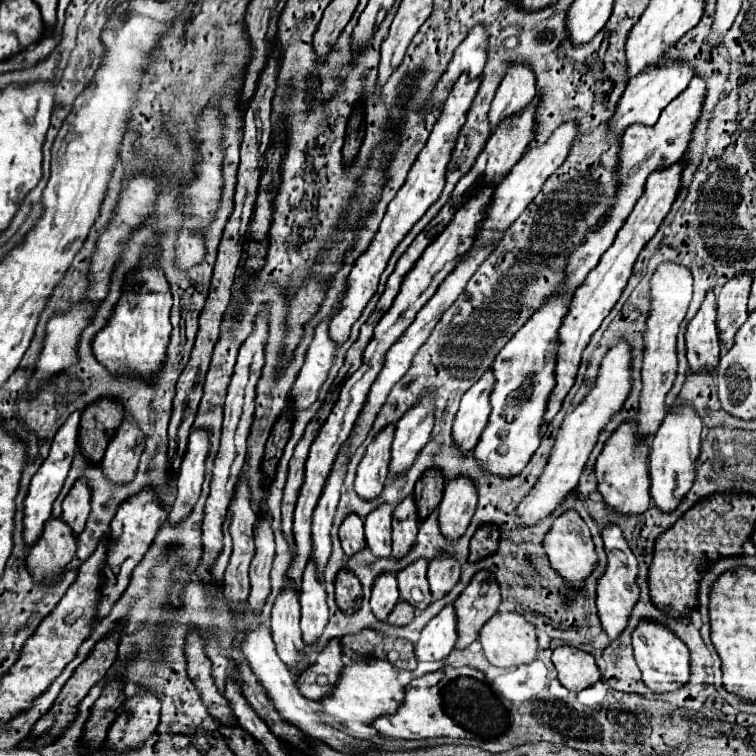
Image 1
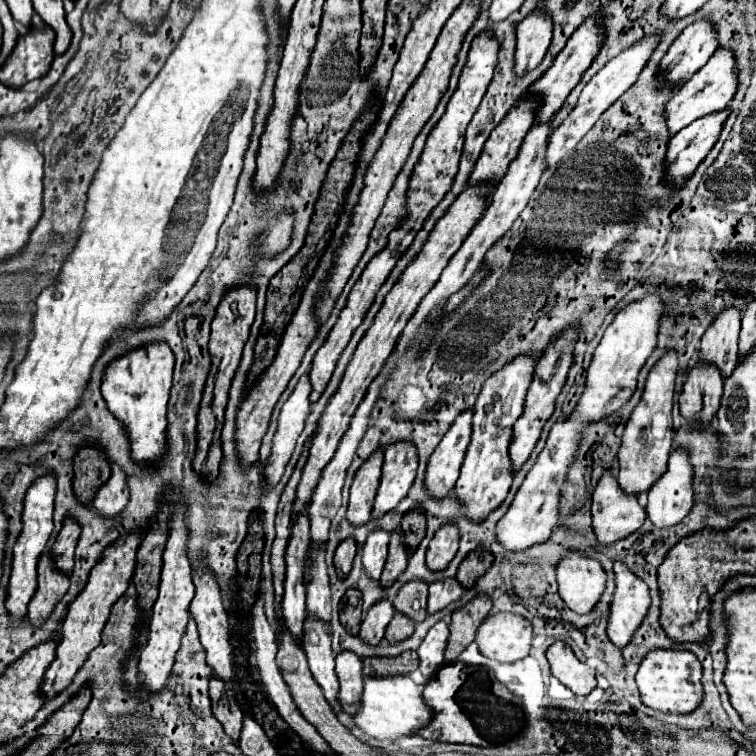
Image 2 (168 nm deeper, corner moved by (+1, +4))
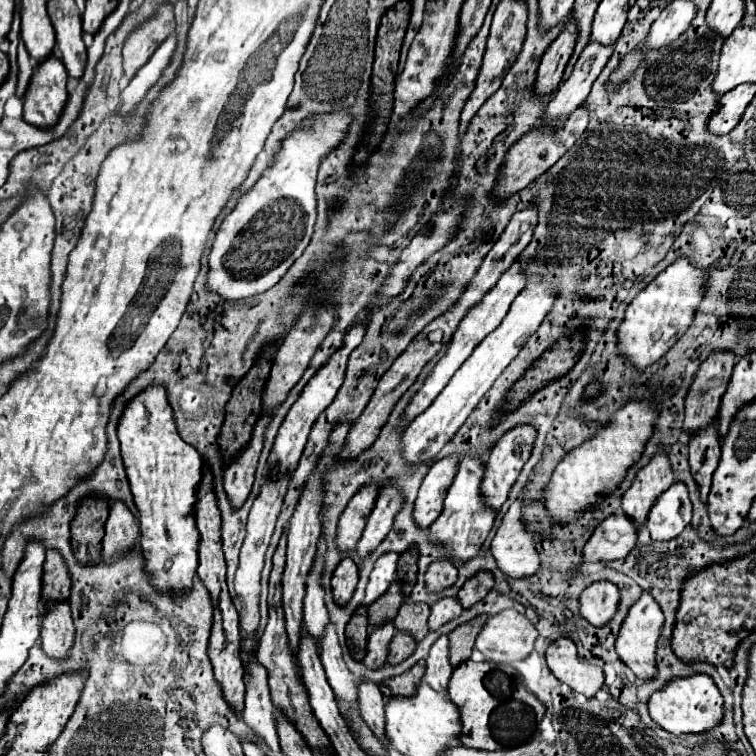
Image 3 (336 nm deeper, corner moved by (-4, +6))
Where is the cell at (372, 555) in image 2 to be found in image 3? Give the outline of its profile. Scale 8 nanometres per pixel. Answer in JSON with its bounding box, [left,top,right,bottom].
[365,551,399,605]

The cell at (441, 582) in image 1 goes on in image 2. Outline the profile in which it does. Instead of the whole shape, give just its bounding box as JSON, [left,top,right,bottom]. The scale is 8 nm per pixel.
[426,579,462,613]

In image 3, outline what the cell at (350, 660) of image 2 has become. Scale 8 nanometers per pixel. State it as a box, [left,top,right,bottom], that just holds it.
[357,679,385,737]

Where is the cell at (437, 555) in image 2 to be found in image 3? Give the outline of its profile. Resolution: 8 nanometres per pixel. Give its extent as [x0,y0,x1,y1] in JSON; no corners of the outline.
[425,559,457,591]

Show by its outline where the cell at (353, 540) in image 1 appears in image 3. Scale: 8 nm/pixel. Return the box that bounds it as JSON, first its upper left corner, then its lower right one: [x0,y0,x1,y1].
[331,559,359,605]

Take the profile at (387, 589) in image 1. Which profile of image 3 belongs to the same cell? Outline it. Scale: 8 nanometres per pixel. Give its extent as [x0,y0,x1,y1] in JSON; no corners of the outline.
[365,623,395,667]

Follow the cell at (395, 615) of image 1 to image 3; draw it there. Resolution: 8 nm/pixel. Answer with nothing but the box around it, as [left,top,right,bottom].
[387,631,417,663]

